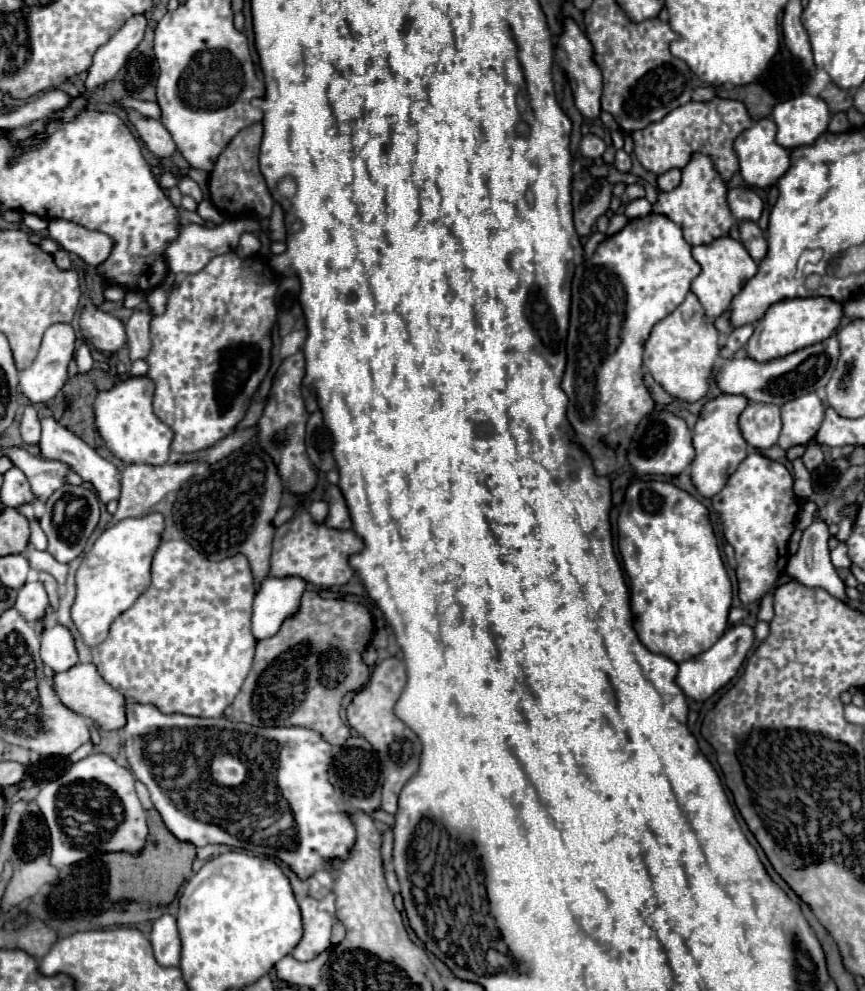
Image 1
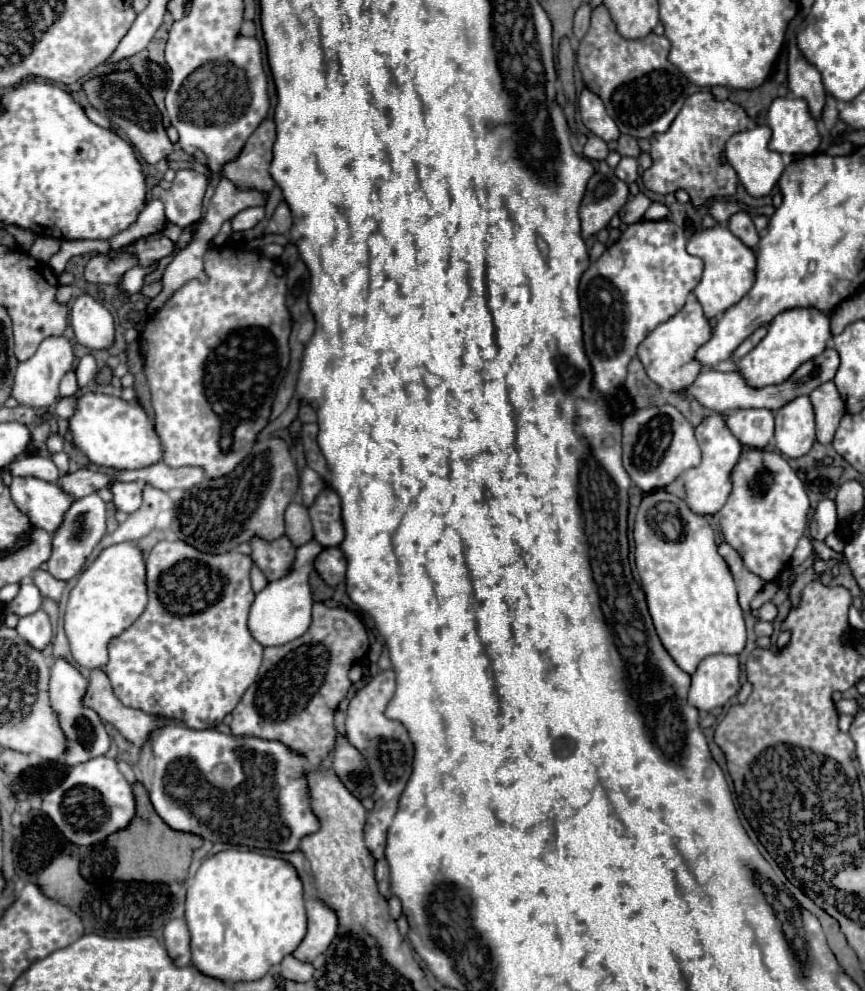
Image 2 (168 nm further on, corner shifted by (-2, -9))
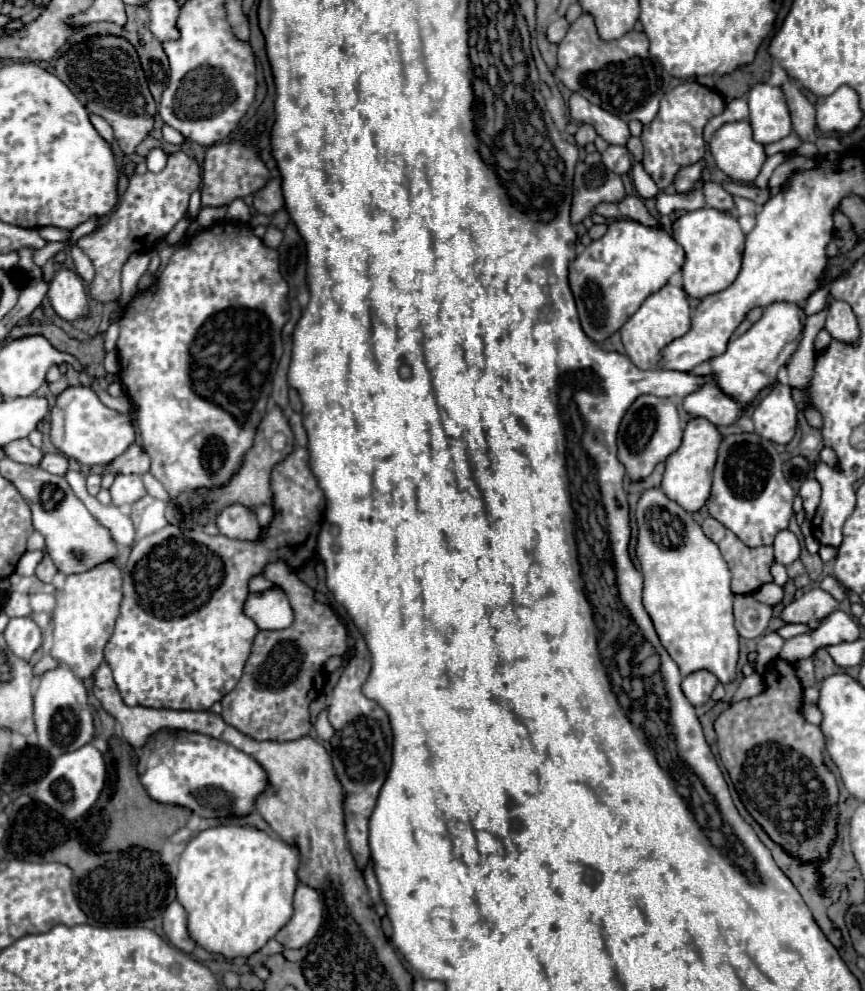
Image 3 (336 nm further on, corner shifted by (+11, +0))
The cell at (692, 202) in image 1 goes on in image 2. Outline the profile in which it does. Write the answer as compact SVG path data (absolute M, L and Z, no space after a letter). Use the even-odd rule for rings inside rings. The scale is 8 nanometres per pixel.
M653 203L653 205L647 209L647 213L645 213L643 219L647 219L647 221L659 221L659 219L665 219L669 213L671 213L669 207L665 207L665 205L655 205L655 203Z

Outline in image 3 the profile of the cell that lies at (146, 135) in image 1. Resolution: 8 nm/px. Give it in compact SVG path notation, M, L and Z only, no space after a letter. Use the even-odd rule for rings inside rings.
M114 34L90 36L56 60L56 76L74 92L88 112L102 116L114 130L120 150L128 156L150 134L156 116L156 104L148 90L144 70L134 46Z

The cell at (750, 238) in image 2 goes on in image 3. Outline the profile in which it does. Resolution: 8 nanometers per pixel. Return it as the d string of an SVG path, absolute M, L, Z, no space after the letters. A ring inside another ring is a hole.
M706 180L702 184L702 192L706 198L706 204L712 208L720 208L720 210L732 210L734 208L734 200L732 196L718 184L712 180Z

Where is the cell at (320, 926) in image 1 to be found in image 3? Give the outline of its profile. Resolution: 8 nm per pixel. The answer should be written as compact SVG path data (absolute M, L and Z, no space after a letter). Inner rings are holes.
M298 884L294 894L294 916L276 934L284 948L302 948L308 944L322 924L322 898L314 888Z

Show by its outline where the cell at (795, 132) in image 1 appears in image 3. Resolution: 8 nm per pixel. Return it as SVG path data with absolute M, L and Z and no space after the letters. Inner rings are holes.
M764 82L752 86L752 90L748 92L748 106L754 140L758 140L760 144L778 142L792 132L782 88L774 88Z

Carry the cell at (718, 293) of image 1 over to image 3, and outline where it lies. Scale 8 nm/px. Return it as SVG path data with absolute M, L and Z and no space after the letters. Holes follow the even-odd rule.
M710 206L686 212L672 224L672 238L686 252L682 278L688 296L700 300L702 296L710 296L722 288L728 288L736 280L744 252L744 234L734 214Z

